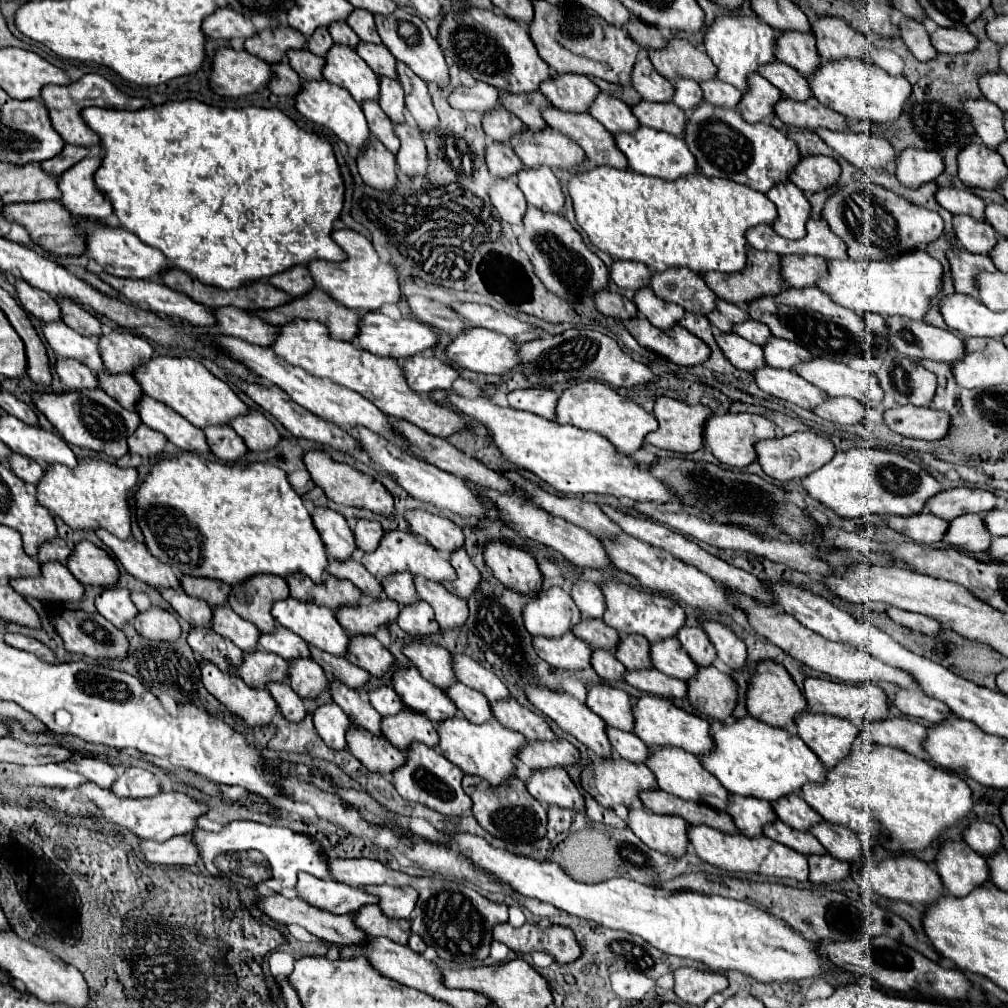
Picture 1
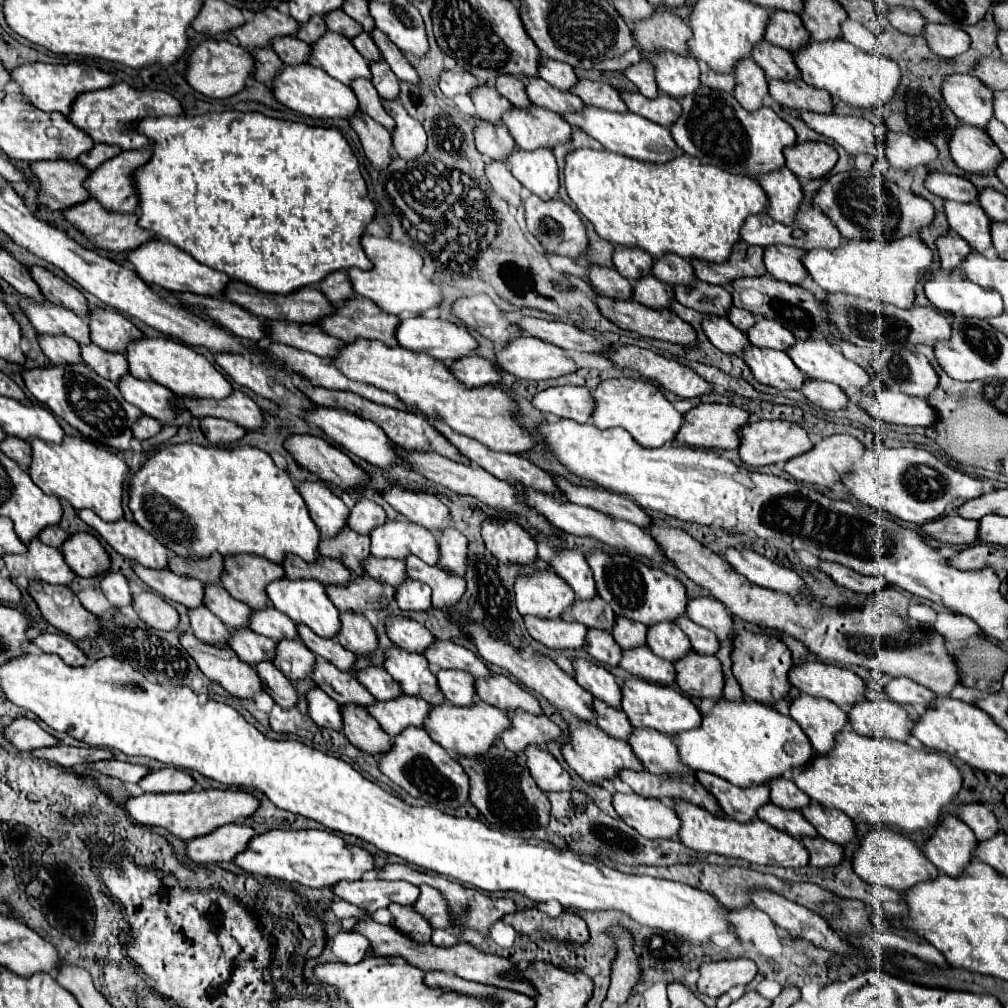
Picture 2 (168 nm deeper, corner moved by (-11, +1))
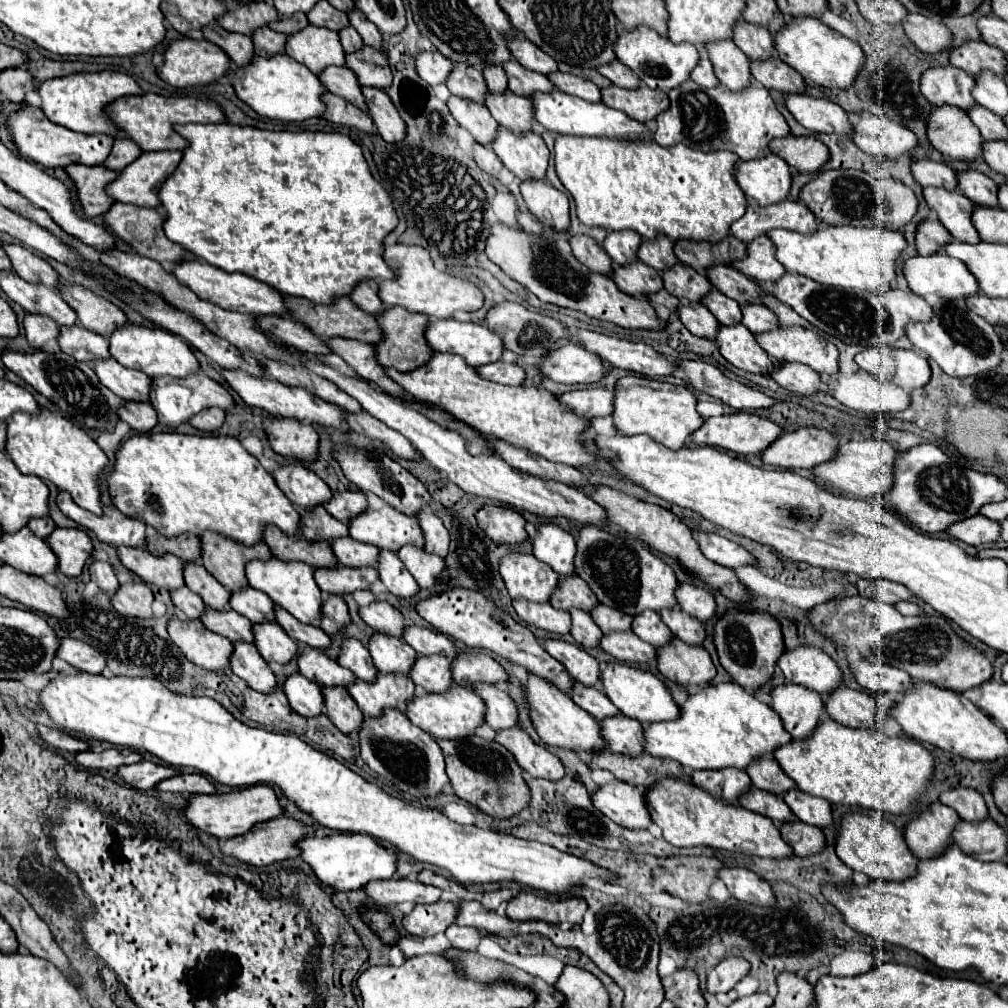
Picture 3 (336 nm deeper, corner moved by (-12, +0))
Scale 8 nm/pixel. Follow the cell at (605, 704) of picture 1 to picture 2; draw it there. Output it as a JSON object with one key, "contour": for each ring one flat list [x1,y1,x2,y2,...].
{"contour":[[583,658,575,660,573,666,577,670,577,684,579,686,583,686,587,692,591,692,597,700,605,702,607,706,621,710,621,686,609,670,605,670,599,664,587,662]]}

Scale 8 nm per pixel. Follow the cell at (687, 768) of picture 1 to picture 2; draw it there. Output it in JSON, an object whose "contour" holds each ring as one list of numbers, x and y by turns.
{"contour":[[635,728,629,738,629,744,647,772,693,772,691,768,685,768,681,760,677,760,677,746,673,744,671,736,653,732,649,728]]}

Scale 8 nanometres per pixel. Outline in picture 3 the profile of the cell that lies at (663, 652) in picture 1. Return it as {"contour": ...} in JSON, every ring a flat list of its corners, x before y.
{"contour":[[646,609,646,611,642,611,642,613,638,613,638,615,632,617,632,631,640,639,648,641,654,647,662,647,670,639,674,639,674,635,662,623,662,619,658,617,658,613,656,611,650,611,650,609]]}

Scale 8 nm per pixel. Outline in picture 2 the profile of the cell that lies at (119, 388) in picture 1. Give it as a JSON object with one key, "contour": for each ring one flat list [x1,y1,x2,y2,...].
{"contour":[[81,344,81,358,85,364,89,364,99,376,111,380,113,384,119,384,119,380,129,374,129,364,123,354,117,352,105,352,95,344]]}

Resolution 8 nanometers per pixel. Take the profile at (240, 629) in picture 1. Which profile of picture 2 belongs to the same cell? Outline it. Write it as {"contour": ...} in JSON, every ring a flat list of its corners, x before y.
{"contour":[[221,584,205,586,205,600,203,602,215,616,219,616,219,620,229,630,249,628,249,616,253,610,247,604,241,604,239,600,235,600]]}

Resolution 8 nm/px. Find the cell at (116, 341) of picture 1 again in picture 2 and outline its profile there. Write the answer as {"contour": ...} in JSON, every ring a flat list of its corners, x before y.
{"contour":[[115,310,91,312,91,340,107,352,127,352,133,340,143,338,143,332]]}

